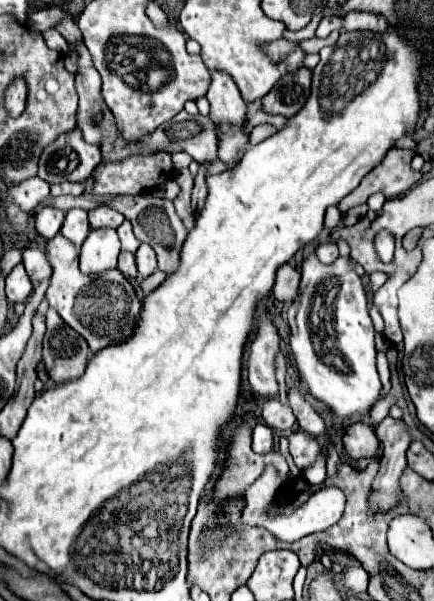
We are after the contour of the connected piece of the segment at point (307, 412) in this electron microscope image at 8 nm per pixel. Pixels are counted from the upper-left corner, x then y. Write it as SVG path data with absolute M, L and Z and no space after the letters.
M293 389L289 395L291 395L291 397L289 397L289 403L291 403L291 407L293 407L293 413L295 413L295 417L297 417L299 427L301 427L305 433L309 433L311 437L321 437L321 435L325 433L325 423L323 423L323 419L319 417L319 413L317 413L309 403L303 401L303 397L299 395L297 389Z

